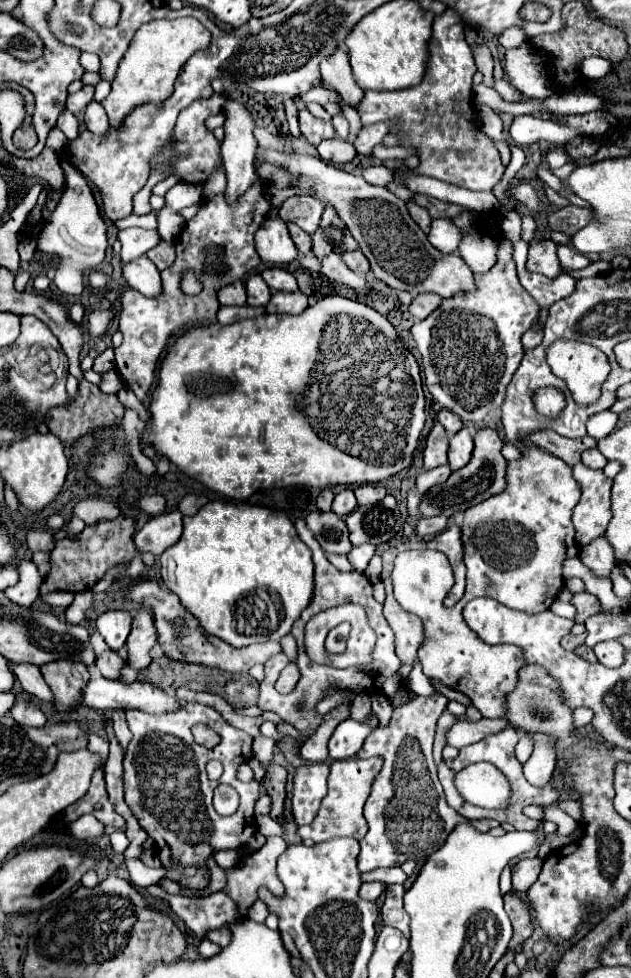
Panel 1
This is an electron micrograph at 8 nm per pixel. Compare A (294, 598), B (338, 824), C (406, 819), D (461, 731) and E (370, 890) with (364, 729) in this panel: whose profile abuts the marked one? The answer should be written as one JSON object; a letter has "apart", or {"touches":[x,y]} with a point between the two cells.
{"A":"apart","B":{"touches":[343,759]},"C":{"touches":[364,741]},"D":"apart","E":"apart"}

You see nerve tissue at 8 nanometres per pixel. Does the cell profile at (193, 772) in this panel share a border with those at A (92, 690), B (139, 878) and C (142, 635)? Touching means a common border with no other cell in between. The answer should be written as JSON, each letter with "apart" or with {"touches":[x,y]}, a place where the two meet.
{"A":{"touches":[155,713]},"B":{"touches":[166,870]},"C":"apart"}

